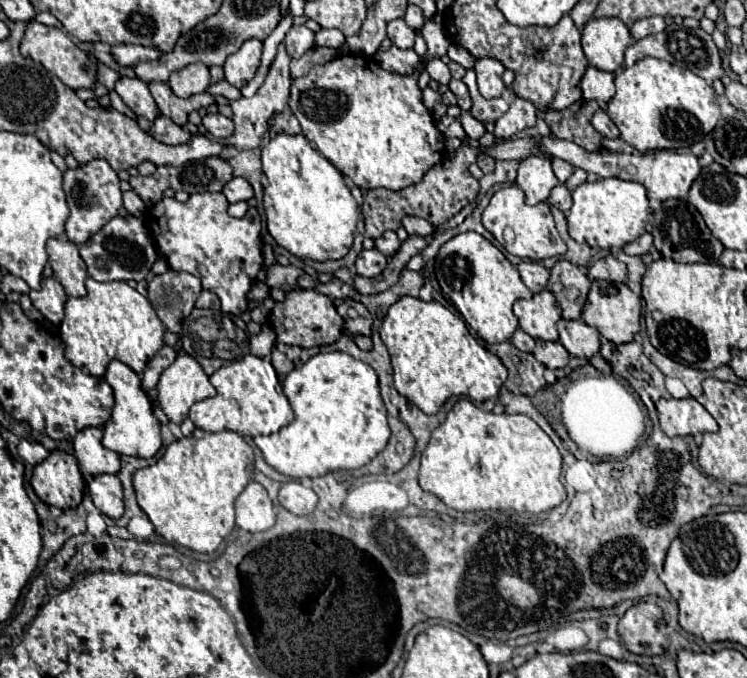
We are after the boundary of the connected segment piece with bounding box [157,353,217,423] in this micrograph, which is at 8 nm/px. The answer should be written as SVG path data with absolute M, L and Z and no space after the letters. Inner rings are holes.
M181 353L167 373L159 379L159 405L173 423L181 423L191 405L209 397L215 397L217 389L211 385L203 367L187 353Z

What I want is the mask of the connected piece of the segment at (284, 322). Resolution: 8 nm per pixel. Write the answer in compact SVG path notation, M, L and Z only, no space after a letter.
M293 289L287 293L287 299L283 303L275 303L271 311L271 325L277 333L277 341L285 345L297 345L297 347L317 347L317 345L331 345L339 341L345 329L343 317L337 313L333 301L315 291L315 289Z

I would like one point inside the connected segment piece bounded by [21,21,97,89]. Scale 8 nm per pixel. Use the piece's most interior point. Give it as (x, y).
(56, 51)

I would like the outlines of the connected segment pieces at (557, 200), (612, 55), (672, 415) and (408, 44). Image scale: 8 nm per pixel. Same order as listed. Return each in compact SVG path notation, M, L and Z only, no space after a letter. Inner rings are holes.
M559 183L559 185L551 191L547 203L549 203L549 205L555 205L555 207L559 207L563 213L567 213L567 211L571 209L571 193L569 193L569 189L567 189L563 183Z
M601 17L591 19L585 25L581 41L589 65L603 71L615 71L623 63L623 51L633 39L623 21L615 17Z
M693 397L689 399L659 399L655 403L657 413L659 413L659 425L663 433L669 437L677 435L697 435L697 433L707 433L715 431L717 423L709 415L709 411L695 401Z
M403 19L389 21L387 35L389 35L391 43L395 43L399 49L413 49L413 41L417 37L417 33L411 27L407 27L407 23Z

